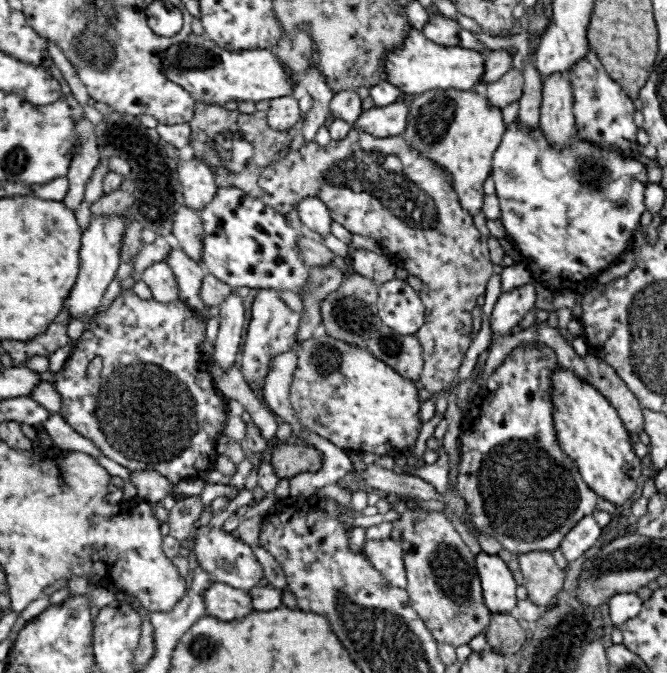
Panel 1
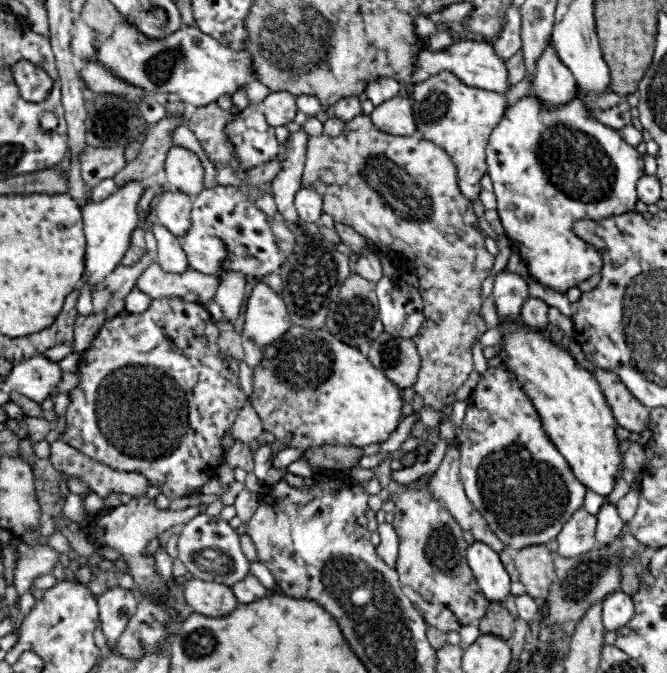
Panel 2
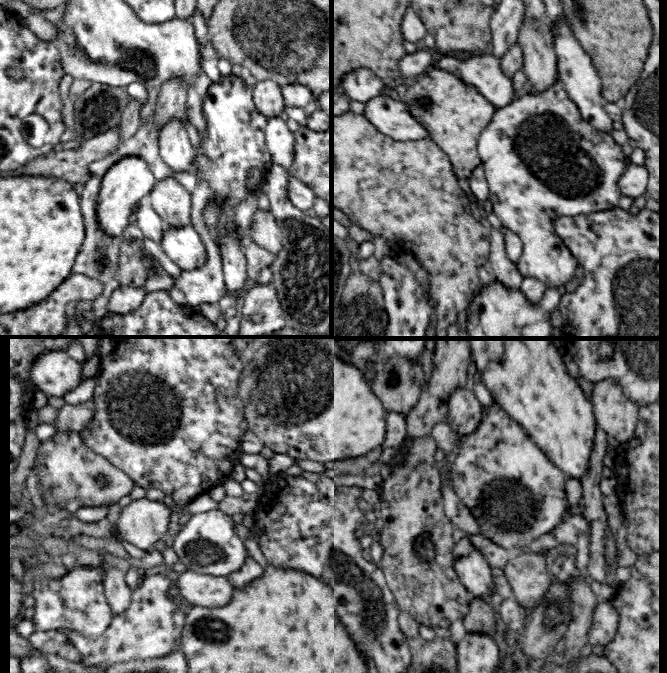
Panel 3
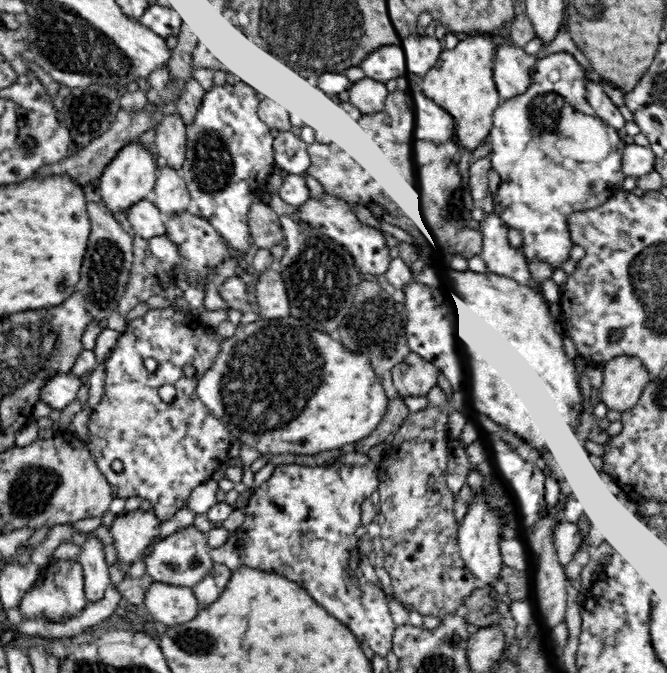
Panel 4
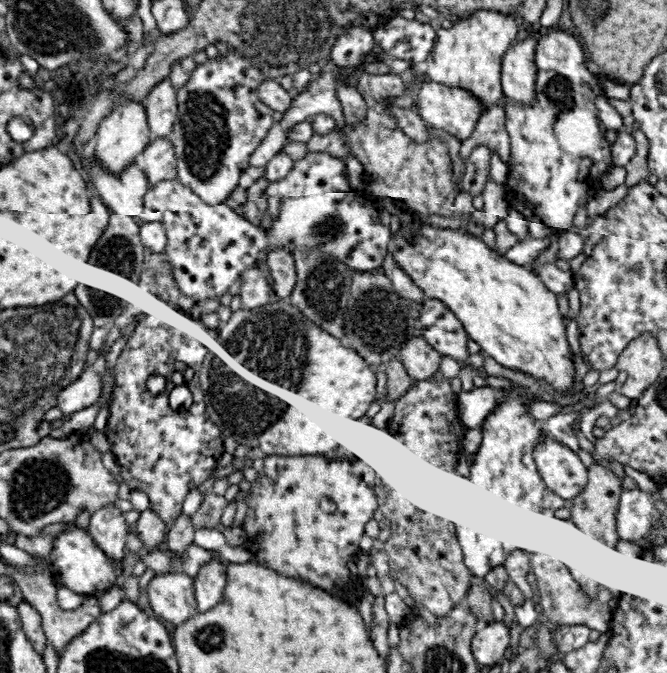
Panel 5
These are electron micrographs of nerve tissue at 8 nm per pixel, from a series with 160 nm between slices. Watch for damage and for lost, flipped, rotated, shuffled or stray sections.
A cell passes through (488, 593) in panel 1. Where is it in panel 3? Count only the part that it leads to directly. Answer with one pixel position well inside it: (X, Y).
(475, 574)

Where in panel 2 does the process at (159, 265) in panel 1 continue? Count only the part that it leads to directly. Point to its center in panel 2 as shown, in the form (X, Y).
(153, 281)

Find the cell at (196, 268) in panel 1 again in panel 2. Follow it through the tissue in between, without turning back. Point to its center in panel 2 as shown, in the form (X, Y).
(170, 256)

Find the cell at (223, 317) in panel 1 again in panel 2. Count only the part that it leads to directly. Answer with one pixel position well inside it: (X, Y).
(229, 295)

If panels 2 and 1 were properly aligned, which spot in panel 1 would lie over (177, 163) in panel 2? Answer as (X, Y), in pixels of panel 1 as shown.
(177, 163)

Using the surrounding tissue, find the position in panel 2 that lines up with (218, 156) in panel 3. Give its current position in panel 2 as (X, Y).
(222, 160)

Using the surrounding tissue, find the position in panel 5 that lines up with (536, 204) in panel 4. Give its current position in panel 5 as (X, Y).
(537, 199)

